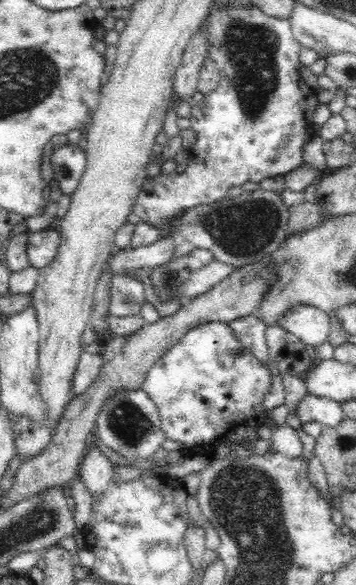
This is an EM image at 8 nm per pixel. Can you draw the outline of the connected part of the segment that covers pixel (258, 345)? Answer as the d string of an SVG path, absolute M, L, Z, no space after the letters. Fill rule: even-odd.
M254 315L244 316L230 322L230 327L242 346L248 349L266 368L273 362L265 339L266 325Z

